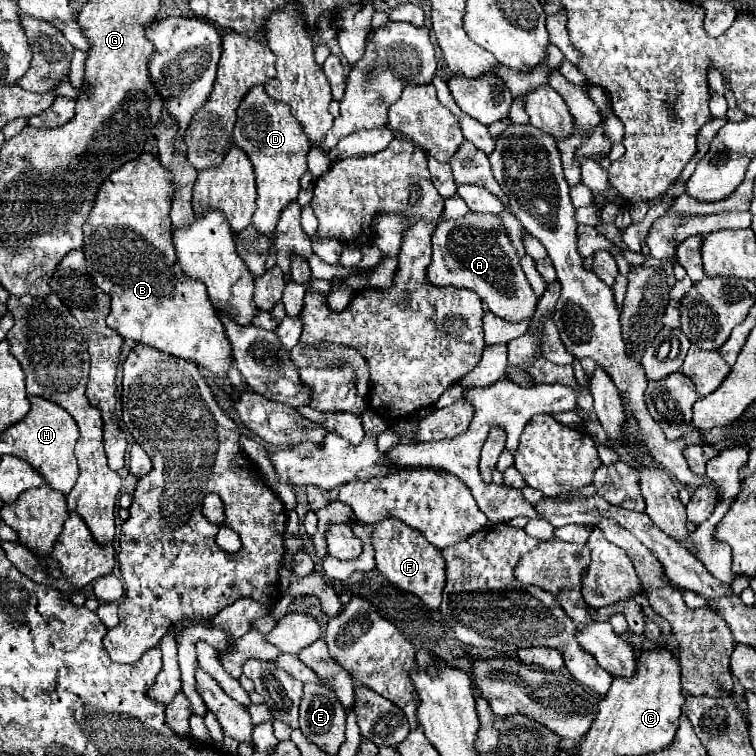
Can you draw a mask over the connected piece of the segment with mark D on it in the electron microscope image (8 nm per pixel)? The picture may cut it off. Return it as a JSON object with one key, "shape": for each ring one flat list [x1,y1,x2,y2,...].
{"shape":[[258,84,258,88,252,88,244,96,238,108,234,142,248,154,256,172,256,188,258,188,256,206,258,208,252,216,252,222,256,224,258,232,266,234,272,240,280,210,290,200,298,198,298,192,300,192,298,182,302,174,308,170,306,154,310,148,310,140,306,140,306,134,302,132,302,124,298,126,294,116,290,114,290,106,266,96,264,86]]}

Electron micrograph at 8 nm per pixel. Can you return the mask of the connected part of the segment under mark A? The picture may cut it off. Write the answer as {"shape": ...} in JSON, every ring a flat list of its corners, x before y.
{"shape":[[468,212,464,218,444,220,444,226,438,226,432,234,432,262,426,270,426,282,472,290,488,304,492,314,508,322,530,320,538,304,498,214]]}

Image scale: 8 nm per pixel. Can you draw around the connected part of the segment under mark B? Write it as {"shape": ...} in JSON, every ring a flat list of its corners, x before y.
{"shape":[[144,152,136,160,122,164,98,188,92,210,84,222,84,246,80,250,86,256,86,268,90,268,94,282,112,298,110,314,106,318,106,324,112,330,116,330,122,338,130,338,172,356,196,362,208,368,214,376,224,378,232,366,230,342,226,340,224,328,220,326,216,308,206,296,206,286,200,280,186,276,176,260,172,246,172,222,168,216,172,198,172,176,152,154]]}

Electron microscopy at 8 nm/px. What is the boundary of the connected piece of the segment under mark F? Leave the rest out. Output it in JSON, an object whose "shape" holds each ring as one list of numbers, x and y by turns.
{"shape":[[386,518,374,526,374,550,376,550,376,568,380,574,396,588,418,596,428,608,438,610,442,602,442,588,444,588,444,562,438,554,438,548,426,542,426,538,402,524,396,518]]}

